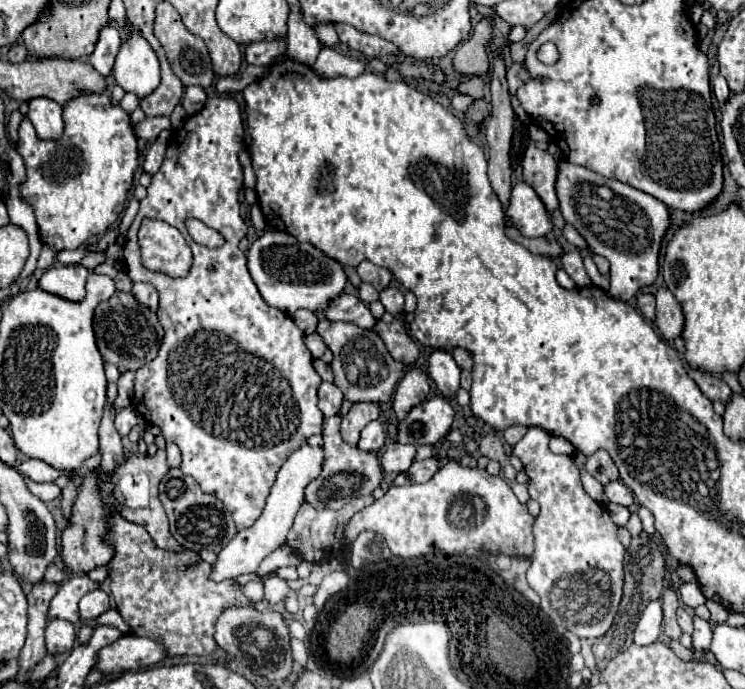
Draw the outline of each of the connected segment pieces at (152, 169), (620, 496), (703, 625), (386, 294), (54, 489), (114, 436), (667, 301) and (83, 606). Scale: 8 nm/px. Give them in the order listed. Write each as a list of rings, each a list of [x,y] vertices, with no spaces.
[[[163,131],[155,143],[151,143],[149,151],[147,151],[147,157],[143,161],[143,171],[149,173],[151,177],[159,171],[161,167],[161,161],[163,161],[163,155],[165,155],[165,149],[167,149],[167,139],[169,139],[169,131]]]
[[[613,481],[613,483],[607,483],[605,485],[605,495],[611,503],[617,503],[617,505],[623,505],[623,507],[629,507],[633,503],[633,493],[629,491],[629,487],[625,487],[623,481]]]
[[[695,617],[695,631],[693,631],[693,649],[695,651],[709,651],[711,647],[711,625],[705,619]]]
[[[387,287],[385,291],[381,291],[379,295],[379,301],[383,303],[385,311],[391,313],[391,315],[401,315],[403,313],[403,293],[395,287]]]
[[[25,477],[25,483],[29,483],[29,491],[31,491],[33,495],[37,495],[43,503],[53,501],[53,499],[57,499],[57,497],[61,495],[61,489],[59,489],[55,483],[33,483],[33,481],[27,479],[27,477]]]
[[[107,403],[105,405],[105,411],[103,411],[103,419],[101,419],[101,427],[99,427],[99,445],[101,445],[101,455],[103,455],[103,461],[101,461],[101,469],[103,471],[113,471],[119,463],[125,461],[123,457],[123,445],[121,445],[121,437],[119,433],[115,431],[113,427],[113,419],[115,419],[117,411],[113,409],[113,403]]]
[[[659,289],[655,297],[657,297],[657,327],[661,335],[669,341],[681,337],[685,325],[685,315],[681,311],[681,305],[667,289]]]
[[[97,589],[87,593],[81,601],[79,601],[79,617],[81,619],[97,619],[99,615],[103,615],[109,609],[109,597],[105,591]]]

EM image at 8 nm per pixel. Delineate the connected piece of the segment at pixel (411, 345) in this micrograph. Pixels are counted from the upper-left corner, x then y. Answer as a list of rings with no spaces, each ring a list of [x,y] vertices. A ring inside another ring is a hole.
[[[379,319],[373,325],[373,331],[383,339],[383,343],[387,345],[393,359],[397,359],[397,361],[401,361],[405,365],[413,365],[415,359],[419,357],[419,349],[415,345],[415,341],[407,335],[403,321],[393,319],[391,323],[383,323]]]

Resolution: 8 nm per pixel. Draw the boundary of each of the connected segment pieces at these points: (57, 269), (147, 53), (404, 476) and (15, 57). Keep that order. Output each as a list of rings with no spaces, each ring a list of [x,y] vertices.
[[[53,265],[39,279],[39,289],[73,303],[81,303],[85,299],[87,273],[89,271],[83,265]]]
[[[141,33],[129,35],[121,45],[113,77],[125,93],[135,93],[139,99],[145,99],[159,87],[159,61]]]
[[[431,457],[431,459],[425,459],[425,461],[415,461],[409,471],[397,475],[395,479],[395,485],[411,485],[411,483],[425,483],[429,481],[439,469],[439,461],[437,457]]]
[[[21,41],[9,49],[9,61],[11,63],[23,63],[23,61],[27,61],[27,57],[29,57],[29,51]]]

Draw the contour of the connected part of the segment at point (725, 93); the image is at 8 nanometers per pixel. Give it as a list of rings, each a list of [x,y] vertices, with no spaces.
[[[717,75],[712,82],[713,93],[717,98],[718,102],[723,105],[729,97],[729,87],[725,77],[723,75]]]

